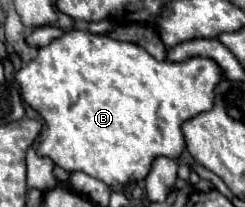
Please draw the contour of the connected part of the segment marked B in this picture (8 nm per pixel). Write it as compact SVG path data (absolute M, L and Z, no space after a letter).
M72 30L72 32L66 32L62 38L58 40L52 40L48 46L40 48L38 50L38 58L24 64L18 74L16 74L16 80L22 88L22 96L24 100L44 118L46 122L46 136L44 140L38 144L36 152L40 156L48 156L54 164L66 168L66 170L72 170L72 172L84 172L92 178L98 178L102 180L104 184L108 186L118 186L118 184L128 184L128 182L138 182L138 180L144 180L152 168L152 162L158 158L158 156L166 156L166 158L180 158L180 154L184 152L186 144L184 144L184 132L182 132L182 126L184 126L184 120L192 120L192 116L198 116L200 112L208 112L212 110L212 100L214 100L214 88L216 84L220 84L220 80L224 80L224 74L222 74L222 68L212 60L212 58L190 58L186 62L158 62L154 60L144 48L136 46L136 44L130 44L130 42L118 42L118 40L112 40L108 36L102 36L102 34L92 34L92 32L82 32L82 30Z

